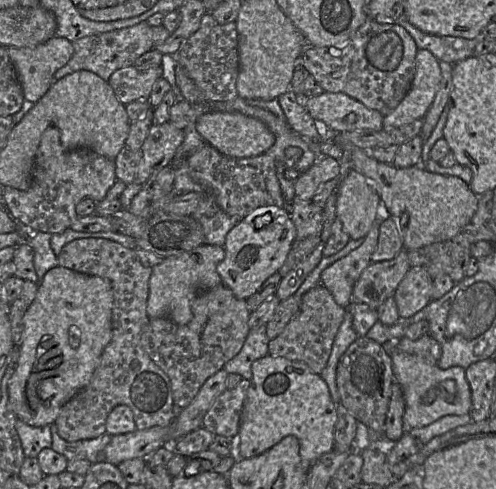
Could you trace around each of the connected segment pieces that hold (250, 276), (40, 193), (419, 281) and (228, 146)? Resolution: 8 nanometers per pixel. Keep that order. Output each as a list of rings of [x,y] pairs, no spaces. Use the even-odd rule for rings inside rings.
[[[261,207],[240,220],[227,234],[225,240],[225,257],[217,265],[217,272],[222,284],[228,287],[236,298],[247,300],[263,283],[279,271],[296,240],[297,231],[291,219],[291,214],[284,207]],[[269,212],[272,222],[256,229],[254,218],[258,214]]]
[[[48,127],[41,136],[36,152],[29,188],[18,190],[4,187],[4,205],[11,217],[29,233],[61,233],[76,219],[76,205],[83,198],[91,198],[95,203],[103,200],[116,179],[114,159],[85,148],[67,150],[61,144],[60,131]]]
[[[423,268],[408,270],[394,294],[400,319],[410,319],[431,302],[432,283],[433,279]]]
[[[214,112],[203,114],[196,121],[196,130],[208,144],[221,153],[236,158],[264,154],[275,142],[275,136],[263,122],[240,113]]]

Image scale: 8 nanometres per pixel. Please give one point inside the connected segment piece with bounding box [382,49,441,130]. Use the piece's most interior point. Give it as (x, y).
(414, 106)

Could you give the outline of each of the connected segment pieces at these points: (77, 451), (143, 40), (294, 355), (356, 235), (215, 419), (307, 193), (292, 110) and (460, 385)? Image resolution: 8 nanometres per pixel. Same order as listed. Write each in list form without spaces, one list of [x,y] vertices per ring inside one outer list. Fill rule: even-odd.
[[[55,422],[50,425],[52,434],[51,449],[62,454],[68,461],[73,459],[87,459],[92,464],[104,462],[103,452],[111,440],[111,435],[104,435],[89,440],[67,442],[58,434]]]
[[[143,21],[127,28],[90,35],[75,40],[72,42],[74,48],[73,56],[66,65],[55,72],[52,77],[52,84],[68,74],[81,70],[91,71],[104,81],[108,81],[115,71],[133,66],[138,57],[155,49],[155,47],[163,43],[170,34],[171,33],[163,25],[150,26],[146,21]]]
[[[318,284],[303,294],[297,315],[291,319],[280,335],[269,341],[269,355],[303,362],[314,373],[320,375],[331,355],[345,312],[346,308],[339,306],[331,293],[322,284]]]
[[[351,169],[341,183],[336,218],[352,240],[365,238],[380,215],[382,202],[374,185],[355,169]]]
[[[243,378],[237,387],[223,392],[204,416],[203,428],[230,439],[237,436],[249,386],[250,381]]]
[[[328,156],[319,163],[314,163],[295,181],[295,196],[304,201],[312,201],[320,186],[336,179],[340,174],[339,162]]]
[[[289,89],[277,99],[285,113],[287,123],[303,138],[318,142],[333,141],[333,135],[336,133],[328,131],[316,122],[304,107],[303,99],[293,90]]]
[[[398,349],[392,352],[394,380],[402,388],[405,400],[403,430],[409,433],[448,415],[470,414],[472,406],[471,389],[466,380],[465,369],[459,366],[440,369],[422,357],[410,355]]]

